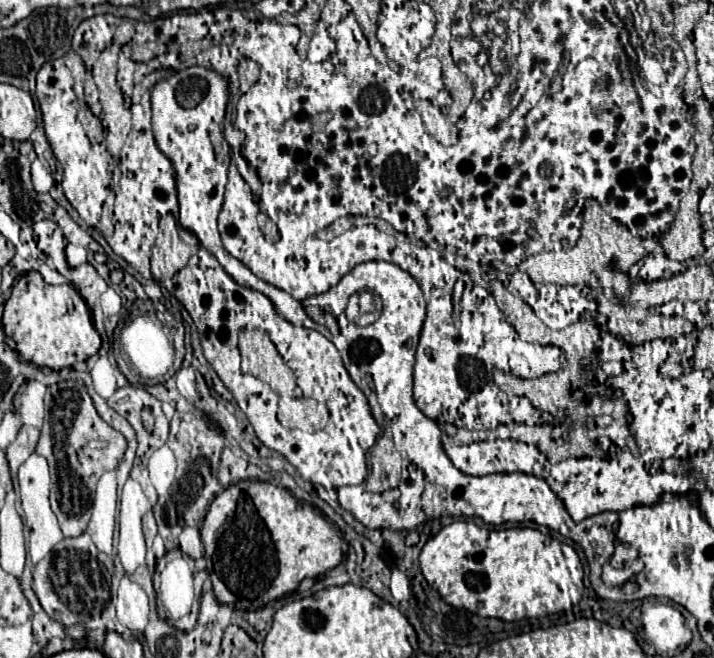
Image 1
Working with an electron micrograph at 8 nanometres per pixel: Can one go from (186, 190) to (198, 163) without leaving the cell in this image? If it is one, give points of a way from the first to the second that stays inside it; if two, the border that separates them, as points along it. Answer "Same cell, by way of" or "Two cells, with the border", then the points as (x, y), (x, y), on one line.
Same cell, by way of (200, 179)

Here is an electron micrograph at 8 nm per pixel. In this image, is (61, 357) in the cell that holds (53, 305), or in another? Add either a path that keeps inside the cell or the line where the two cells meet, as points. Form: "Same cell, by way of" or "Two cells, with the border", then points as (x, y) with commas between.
Same cell, by way of (52, 349)

